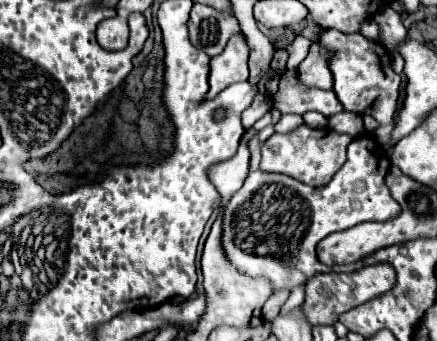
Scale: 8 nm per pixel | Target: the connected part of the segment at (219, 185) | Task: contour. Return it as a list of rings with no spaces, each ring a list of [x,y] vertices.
[[[242,142],[232,159],[216,163],[212,165],[212,169],[208,169],[208,179],[222,195],[222,205],[228,203],[228,199],[242,187],[248,175],[248,161],[250,161],[248,144]]]

